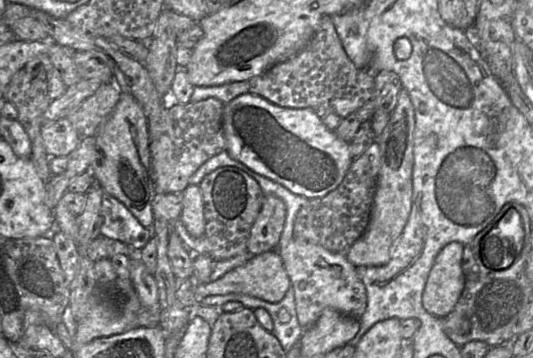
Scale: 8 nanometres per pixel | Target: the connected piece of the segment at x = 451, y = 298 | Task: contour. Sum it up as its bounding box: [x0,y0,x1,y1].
[422,242,465,318]

